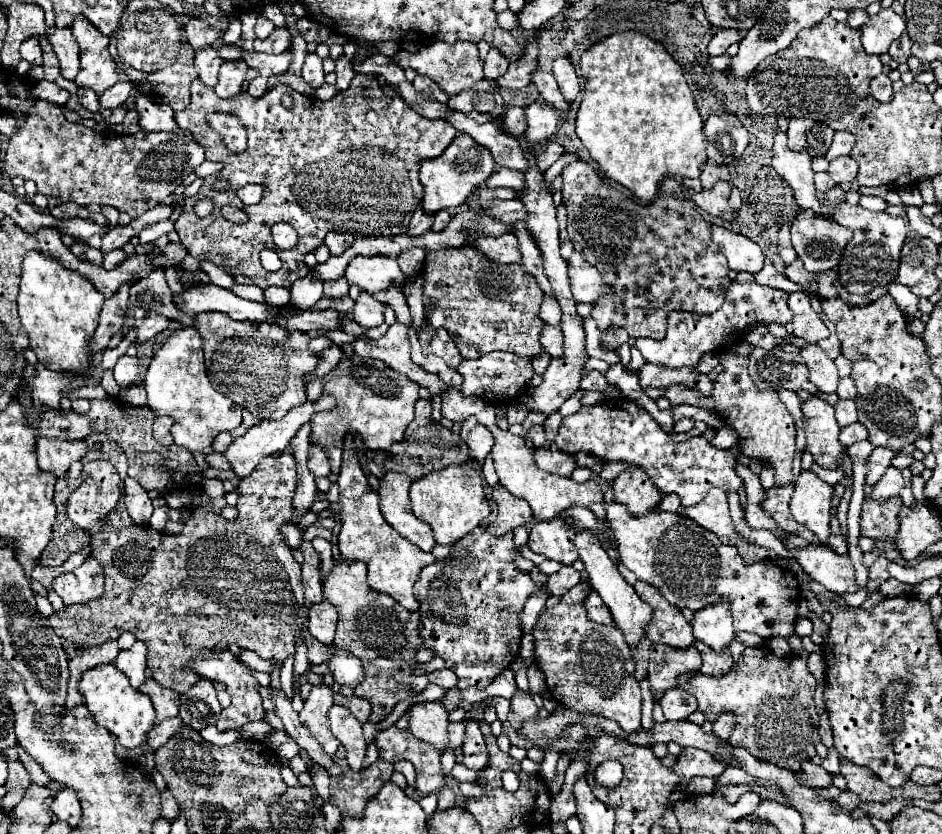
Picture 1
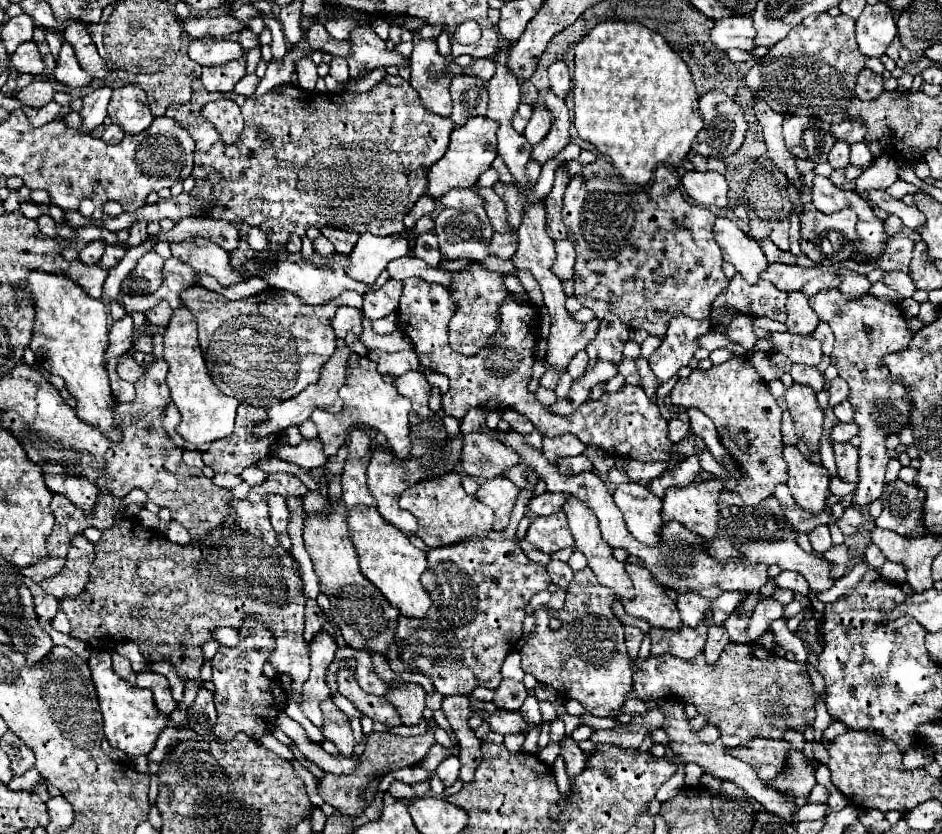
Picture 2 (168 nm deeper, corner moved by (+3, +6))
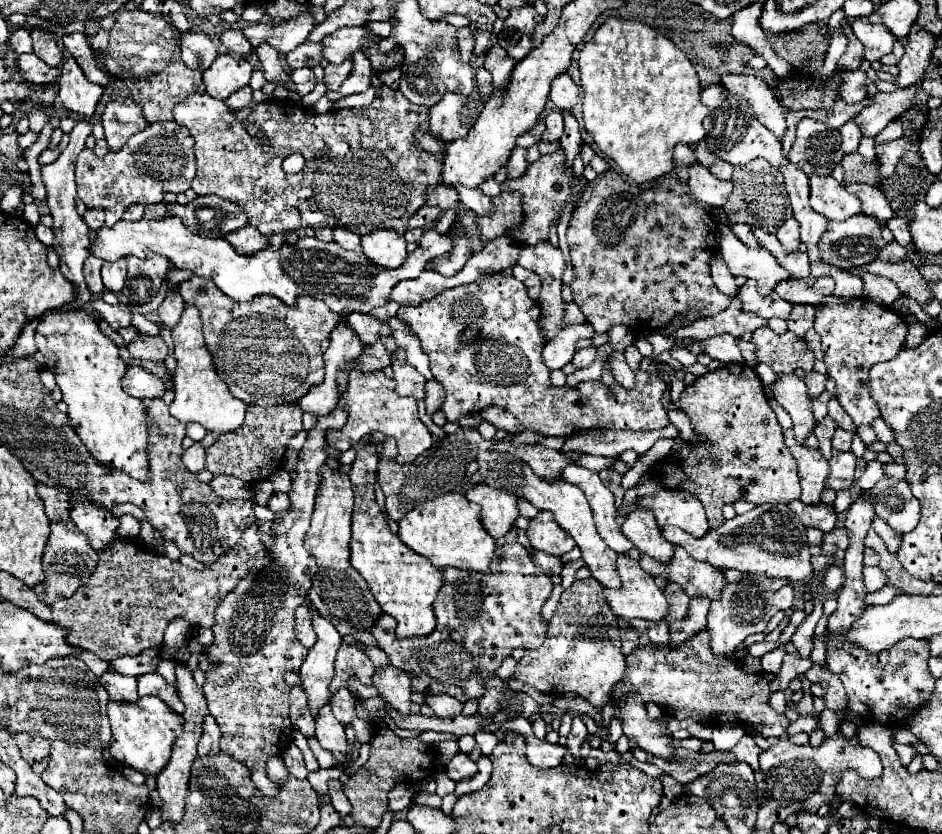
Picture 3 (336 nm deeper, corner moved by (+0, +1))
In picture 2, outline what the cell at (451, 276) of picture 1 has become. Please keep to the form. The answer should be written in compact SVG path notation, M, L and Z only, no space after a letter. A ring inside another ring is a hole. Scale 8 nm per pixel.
M470 262L466 268L452 274L452 284L446 286L450 292L450 298L456 304L454 318L448 324L448 334L450 334L450 348L458 354L464 356L474 356L482 348L490 344L494 334L500 328L500 306L510 294L504 286L504 274L492 272L484 268L478 262Z

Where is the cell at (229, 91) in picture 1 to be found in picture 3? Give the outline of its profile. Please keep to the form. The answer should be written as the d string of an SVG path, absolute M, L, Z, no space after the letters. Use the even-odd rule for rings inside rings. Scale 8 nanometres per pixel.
M219 55L203 73L207 93L215 99L227 99L231 93L249 85L253 67L247 61L237 61L231 55Z

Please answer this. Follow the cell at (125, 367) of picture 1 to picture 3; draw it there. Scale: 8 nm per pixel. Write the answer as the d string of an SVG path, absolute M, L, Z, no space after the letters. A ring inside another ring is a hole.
M129 367L123 379L123 389L125 393L137 399L155 399L155 397L163 397L165 383L143 367Z

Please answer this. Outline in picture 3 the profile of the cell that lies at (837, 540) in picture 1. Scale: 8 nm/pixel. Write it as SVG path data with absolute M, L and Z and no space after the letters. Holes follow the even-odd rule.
M813 527L807 529L807 543L809 543L811 555L819 555L821 553L821 539L823 539L823 533L819 529L813 529Z

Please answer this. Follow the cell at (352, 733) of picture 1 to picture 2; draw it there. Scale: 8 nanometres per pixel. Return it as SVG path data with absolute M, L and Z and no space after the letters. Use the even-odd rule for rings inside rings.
M328 698L320 704L322 714L324 714L324 726L322 726L322 734L326 740L332 740L342 756L352 756L354 754L354 734L350 728L350 720L348 716Z

